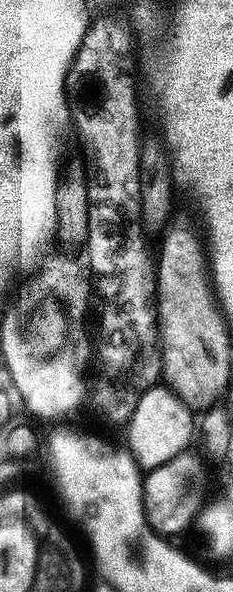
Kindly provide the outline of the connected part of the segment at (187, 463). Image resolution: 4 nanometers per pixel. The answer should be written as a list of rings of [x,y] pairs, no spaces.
[[[191,453],[178,454],[173,456],[173,460],[165,460],[165,464],[146,471],[143,480],[143,511],[148,526],[160,536],[172,536],[189,529],[193,524],[195,526],[208,505],[207,489],[211,486],[211,478],[203,463],[204,455]]]

